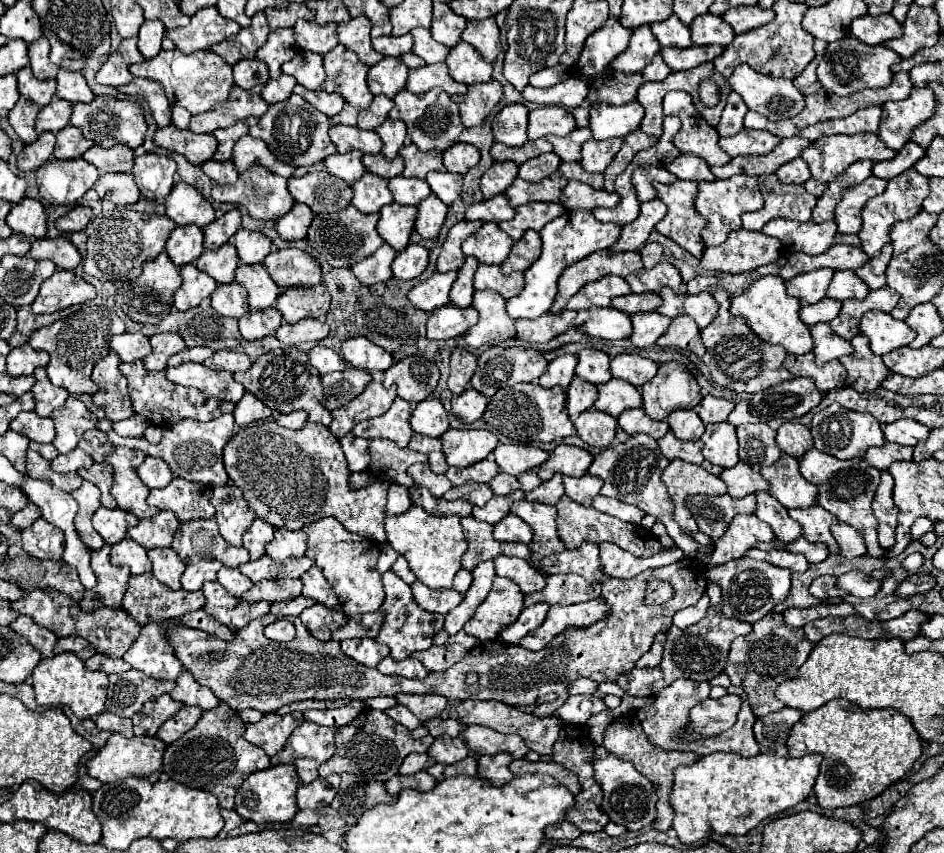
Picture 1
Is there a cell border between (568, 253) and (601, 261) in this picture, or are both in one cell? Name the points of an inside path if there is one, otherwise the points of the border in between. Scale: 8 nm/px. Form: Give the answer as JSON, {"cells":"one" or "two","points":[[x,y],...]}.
{"cells":"two","points":[[550,311],[557,295],[559,276],[568,267],[583,261],[583,258],[588,258],[595,252],[609,249]]}

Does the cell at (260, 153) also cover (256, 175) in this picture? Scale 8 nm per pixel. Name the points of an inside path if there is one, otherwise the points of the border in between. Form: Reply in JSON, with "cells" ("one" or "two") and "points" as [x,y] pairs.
{"cells":"two","points":[[239,173],[244,172],[253,164],[259,163],[267,170],[273,172],[273,174],[278,174],[288,179]]}

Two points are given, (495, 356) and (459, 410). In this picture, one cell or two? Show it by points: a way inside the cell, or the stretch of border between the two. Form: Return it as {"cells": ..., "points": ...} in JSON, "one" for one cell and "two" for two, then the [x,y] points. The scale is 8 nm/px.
{"cells":"two","points":[[469,386],[473,387],[475,390],[477,390],[477,392],[484,394],[488,399]]}

